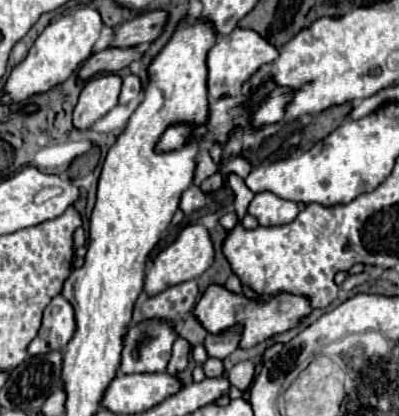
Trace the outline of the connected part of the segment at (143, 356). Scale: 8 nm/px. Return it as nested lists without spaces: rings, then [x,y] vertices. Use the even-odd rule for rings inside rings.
[[[157,319],[131,325],[125,335],[121,373],[161,373],[167,369],[175,331]]]

